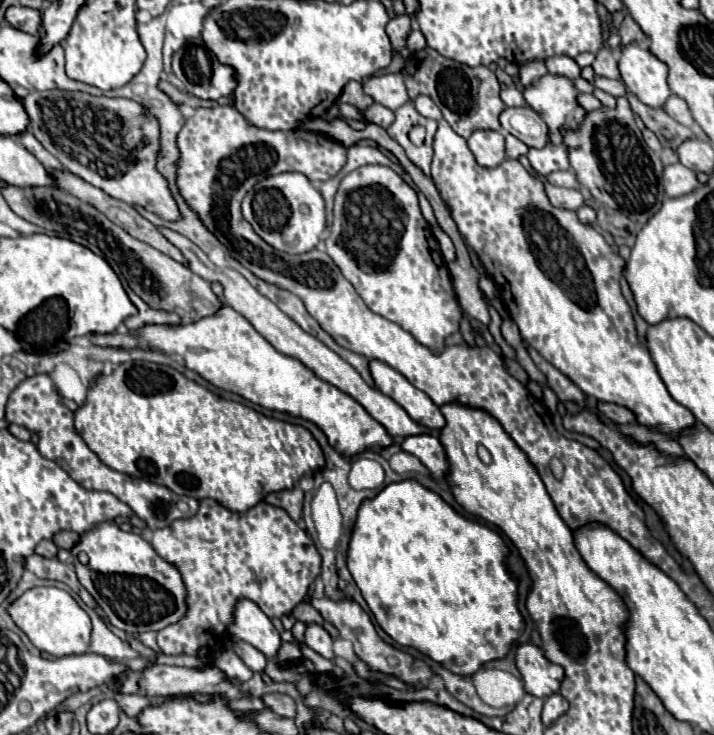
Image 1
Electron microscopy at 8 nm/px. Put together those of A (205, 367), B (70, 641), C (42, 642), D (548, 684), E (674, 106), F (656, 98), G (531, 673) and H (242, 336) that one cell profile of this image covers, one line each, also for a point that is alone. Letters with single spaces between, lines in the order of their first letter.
A H
B C
D G
E
F

